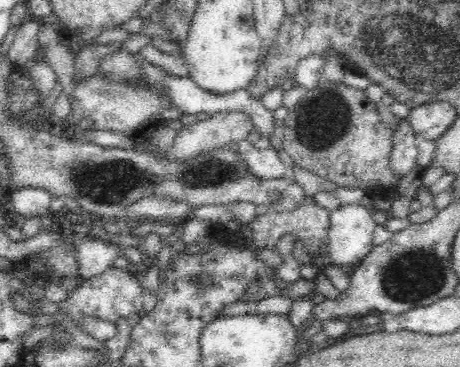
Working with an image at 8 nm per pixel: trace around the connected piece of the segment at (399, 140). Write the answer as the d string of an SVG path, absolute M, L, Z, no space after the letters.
M402 118L402 123L398 126L396 131L392 131L392 151L390 156L390 169L398 176L405 176L409 174L417 163L417 139L419 137L408 119Z

